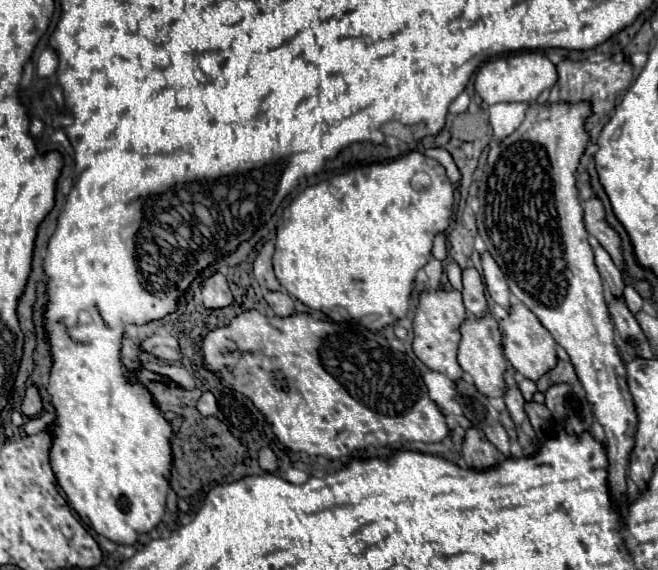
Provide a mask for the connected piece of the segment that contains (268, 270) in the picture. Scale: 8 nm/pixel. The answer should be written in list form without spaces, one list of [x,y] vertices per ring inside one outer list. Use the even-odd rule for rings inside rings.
[[[265,242],[261,252],[255,258],[255,278],[259,282],[259,286],[267,288],[267,290],[281,290],[281,284],[277,280],[277,276],[273,274],[273,264],[271,264],[271,256],[273,256],[273,244]]]

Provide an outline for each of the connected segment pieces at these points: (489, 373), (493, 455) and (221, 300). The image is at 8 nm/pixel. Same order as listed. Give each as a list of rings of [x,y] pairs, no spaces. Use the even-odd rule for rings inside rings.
[[[469,314],[463,324],[461,324],[461,342],[459,342],[459,366],[471,376],[473,384],[477,386],[477,390],[485,396],[501,396],[505,392],[505,380],[503,380],[503,372],[505,372],[505,356],[501,350],[501,332],[499,332],[499,324],[491,314],[483,314],[483,316],[473,316]]]
[[[471,426],[465,430],[463,446],[461,446],[461,456],[471,468],[489,468],[499,462],[499,452],[497,448],[487,440],[487,436]]]
[[[213,272],[207,280],[203,280],[201,294],[203,294],[205,308],[225,308],[233,300],[227,280],[221,272]]]

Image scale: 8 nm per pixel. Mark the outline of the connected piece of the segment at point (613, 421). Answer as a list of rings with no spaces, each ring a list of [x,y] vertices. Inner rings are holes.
[[[531,104],[523,124],[505,138],[499,148],[493,148],[483,170],[483,178],[477,182],[477,230],[487,246],[487,252],[495,258],[503,270],[509,290],[521,300],[539,322],[551,332],[557,344],[565,348],[571,364],[587,392],[587,400],[595,406],[595,418],[605,428],[607,458],[609,458],[609,486],[617,504],[625,502],[627,460],[633,448],[633,434],[637,426],[635,408],[627,390],[627,372],[613,340],[613,326],[605,304],[605,290],[593,262],[593,248],[587,242],[587,230],[583,226],[583,208],[579,204],[579,192],[575,186],[575,172],[579,158],[589,142],[589,134],[583,130],[585,116],[589,116],[587,104]]]

